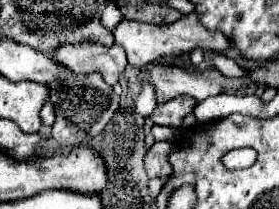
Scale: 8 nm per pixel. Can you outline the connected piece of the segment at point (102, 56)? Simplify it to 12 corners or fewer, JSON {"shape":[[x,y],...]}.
{"shape":[[116,43],[66,45],[54,61],[118,83],[126,55]]}

